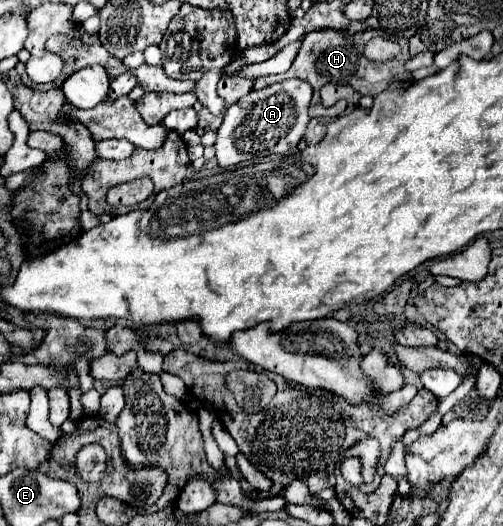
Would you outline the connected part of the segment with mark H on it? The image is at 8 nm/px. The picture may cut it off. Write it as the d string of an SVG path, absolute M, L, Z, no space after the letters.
M319 30L319 32L309 32L303 40L303 46L293 62L293 66L285 72L285 74L277 74L277 76L263 76L255 80L253 90L261 90L269 84L275 82L283 82L287 78L299 78L299 80L307 80L313 86L313 106L311 106L311 118L319 118L319 116L337 116L345 110L345 102L337 102L333 108L325 108L319 102L319 88L327 82L347 82L355 92L359 94L369 94L369 96L377 96L383 90L391 90L391 88L409 88L413 84L413 76L411 72L405 68L405 62L411 58L407 52L391 58L387 62L373 62L367 60L363 56L363 48L365 44L375 36L375 30L365 30L365 32L355 32L355 34L347 34L341 30Z

